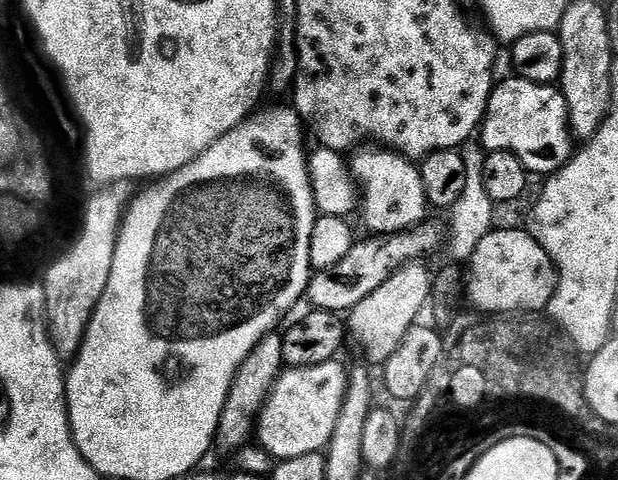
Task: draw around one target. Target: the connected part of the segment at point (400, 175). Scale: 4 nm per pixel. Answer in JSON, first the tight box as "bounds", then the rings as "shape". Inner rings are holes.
{"bounds":[351,149,431,232],"shape":[[[391,149],[373,150],[377,151],[362,150],[351,163],[356,182],[363,188],[363,211],[365,207],[365,223],[373,230],[370,232],[408,231],[426,222],[425,214],[430,214],[431,208],[423,189],[420,166]]]}

